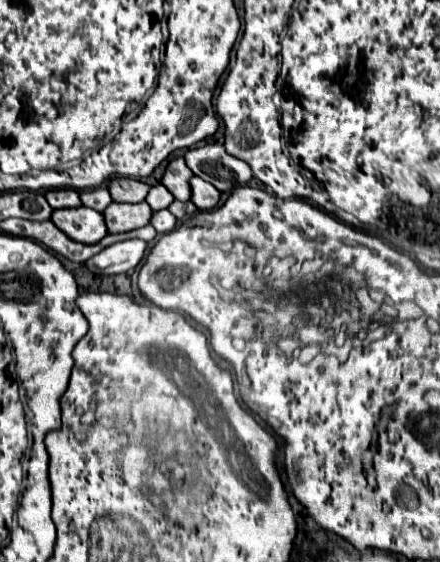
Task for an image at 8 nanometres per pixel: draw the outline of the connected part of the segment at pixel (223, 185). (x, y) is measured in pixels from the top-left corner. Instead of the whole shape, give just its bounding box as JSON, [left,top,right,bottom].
[185,144,251,192]

